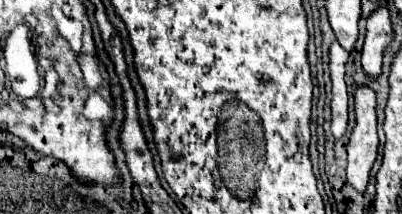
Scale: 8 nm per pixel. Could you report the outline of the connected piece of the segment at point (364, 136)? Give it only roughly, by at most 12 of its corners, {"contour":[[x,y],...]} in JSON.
{"contour":[[354,88],[348,182],[366,190],[376,160],[376,94]]}

